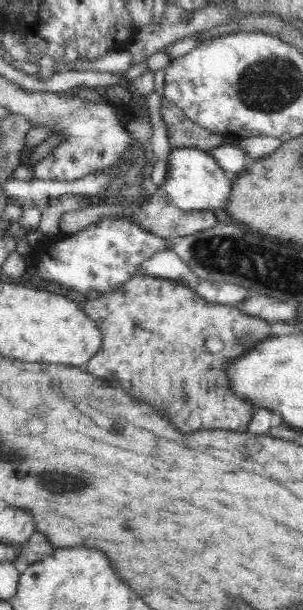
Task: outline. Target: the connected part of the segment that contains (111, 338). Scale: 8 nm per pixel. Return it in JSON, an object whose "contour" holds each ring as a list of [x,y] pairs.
{"contour":[[[139,275],[127,280],[127,283],[121,284],[118,290],[115,292],[109,292],[109,294],[99,295],[95,300],[87,300],[81,304],[81,308],[85,310],[87,317],[97,322],[97,326],[103,333],[103,340],[99,351],[95,353],[95,356],[87,362],[86,372],[91,372],[99,378],[111,378],[111,380],[117,380],[119,384],[123,384],[121,388],[125,392],[129,392],[135,400],[145,400],[153,406],[157,406],[163,414],[167,414],[171,418],[171,423],[177,427],[177,429],[183,431],[183,433],[193,432],[199,429],[227,429],[229,431],[243,432],[247,430],[248,424],[254,415],[255,406],[251,401],[239,397],[231,386],[229,386],[229,377],[227,377],[227,368],[229,364],[233,364],[237,358],[245,356],[249,350],[253,350],[255,346],[259,346],[263,340],[267,340],[269,336],[273,336],[271,332],[272,322],[259,318],[257,316],[250,316],[246,314],[239,305],[224,305],[219,303],[212,303],[205,300],[205,298],[199,296],[199,293],[195,292],[195,289],[189,287],[187,283],[183,281],[173,281],[169,279],[163,279],[159,277]]]}

